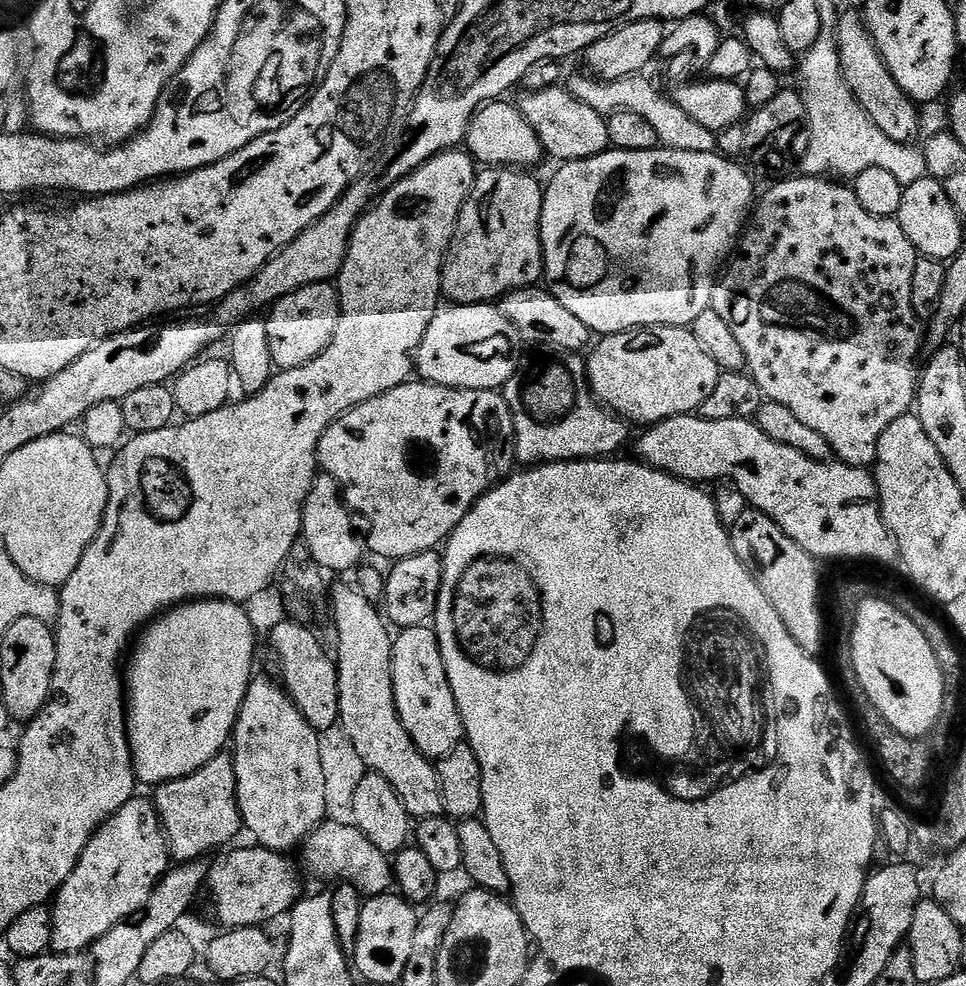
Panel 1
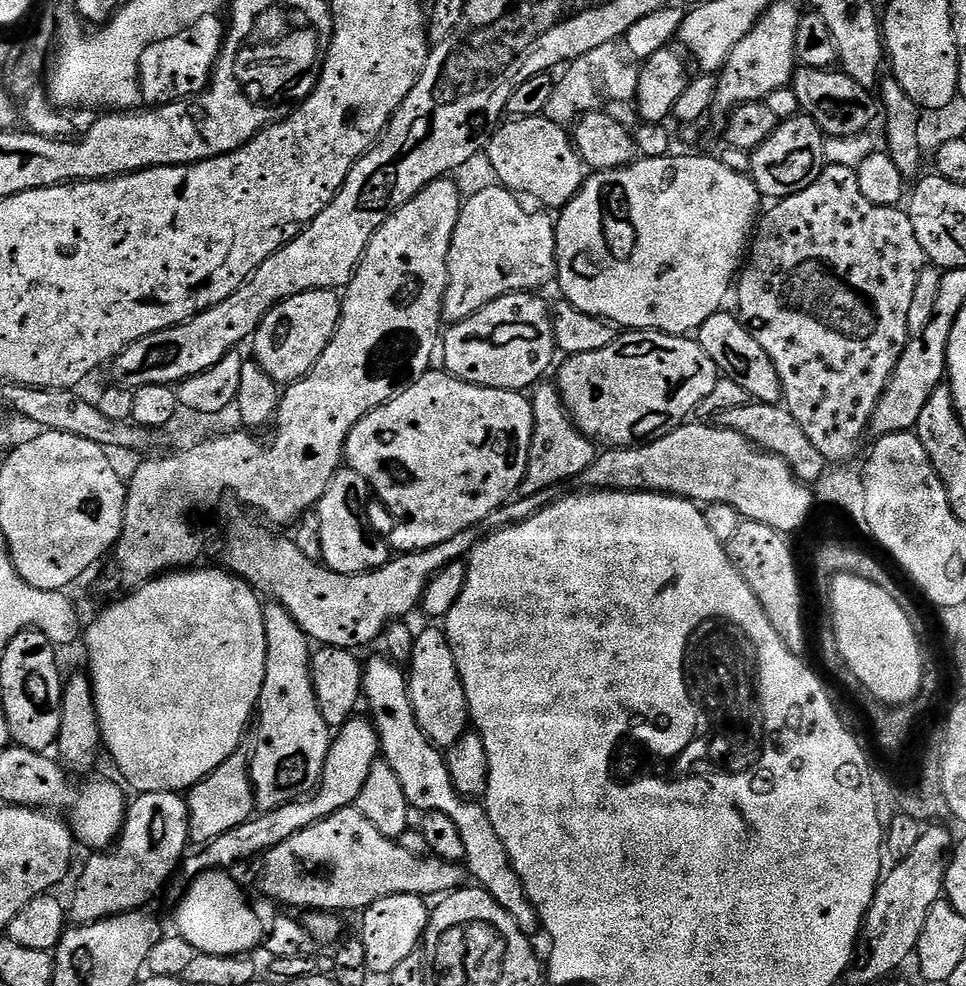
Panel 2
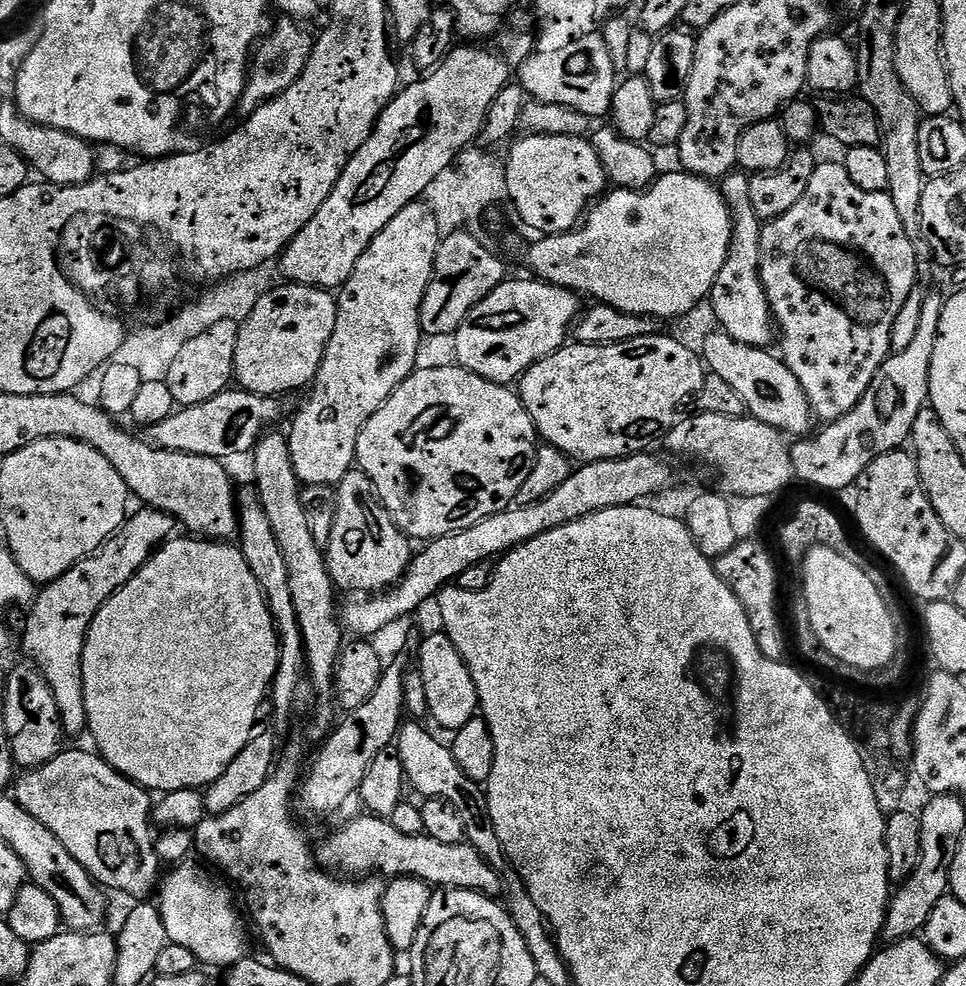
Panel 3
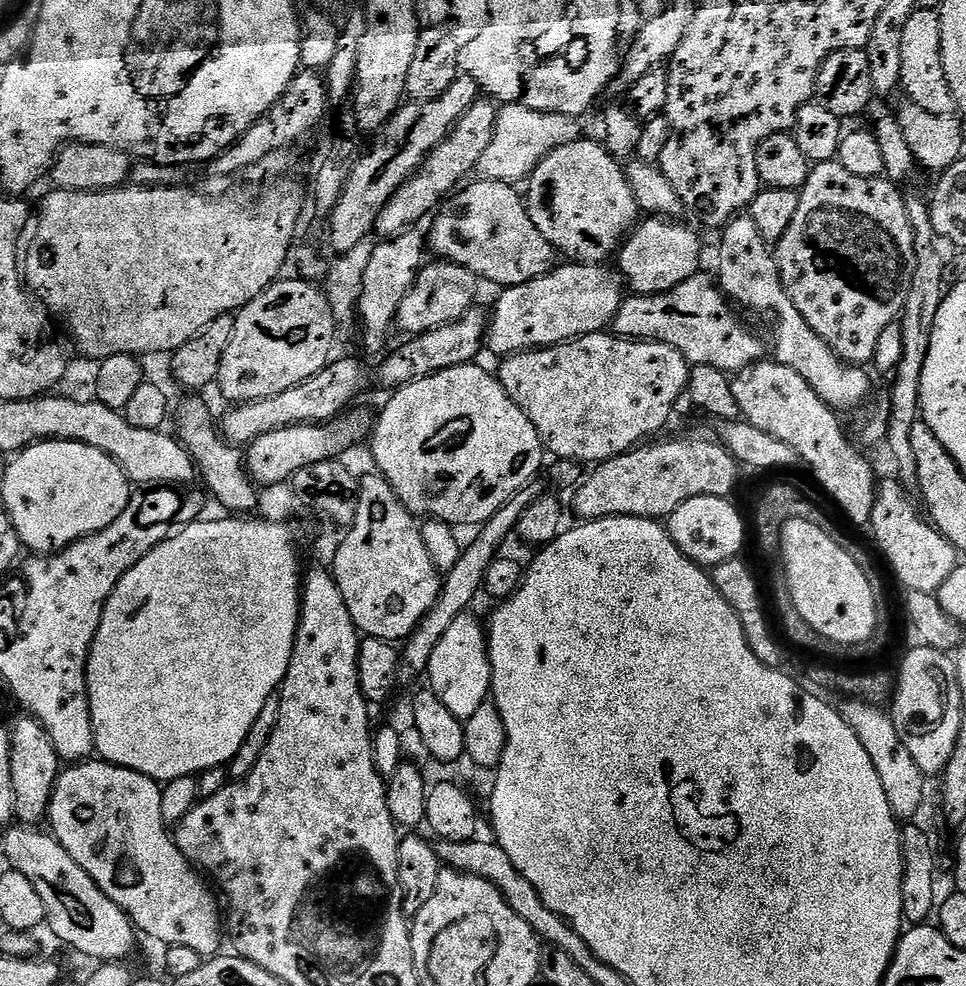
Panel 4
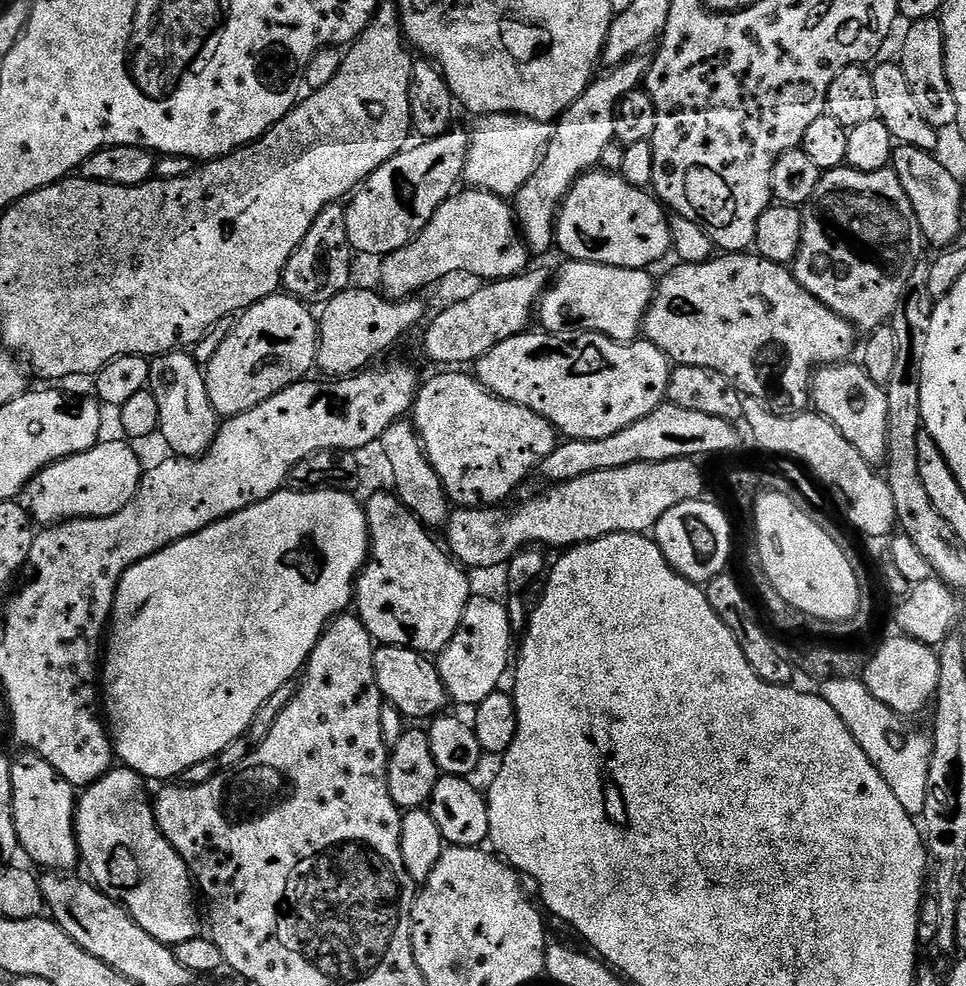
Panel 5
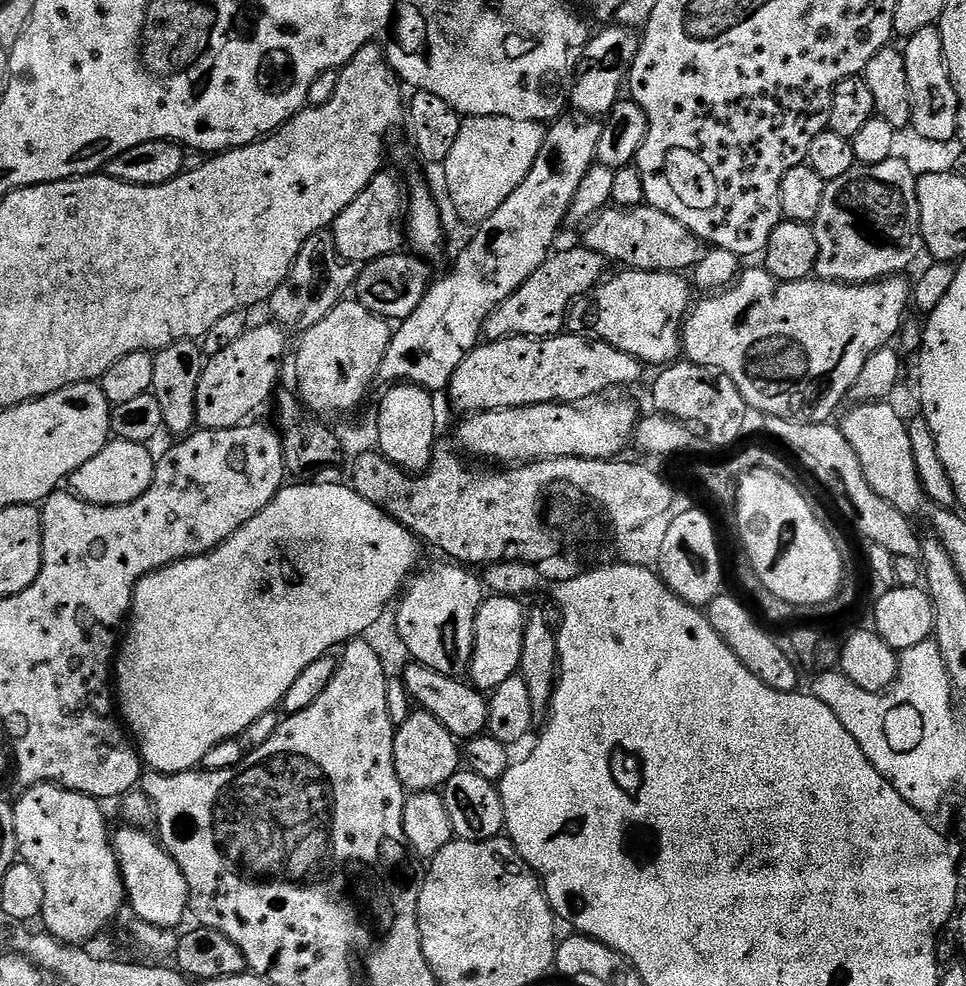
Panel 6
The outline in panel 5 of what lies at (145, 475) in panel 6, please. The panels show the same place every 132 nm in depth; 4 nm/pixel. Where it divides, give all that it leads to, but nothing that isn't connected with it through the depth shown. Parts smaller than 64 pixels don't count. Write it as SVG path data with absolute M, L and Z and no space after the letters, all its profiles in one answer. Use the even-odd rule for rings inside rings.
M108 440L96 445L96 447L86 450L77 456L71 456L65 460L59 460L48 468L41 470L32 479L32 483L26 489L26 507L35 523L40 526L51 526L66 520L79 520L87 518L98 520L101 516L113 516L118 514L132 501L134 494L140 489L140 477L142 467L140 460L136 457L136 452L131 443L120 440Z

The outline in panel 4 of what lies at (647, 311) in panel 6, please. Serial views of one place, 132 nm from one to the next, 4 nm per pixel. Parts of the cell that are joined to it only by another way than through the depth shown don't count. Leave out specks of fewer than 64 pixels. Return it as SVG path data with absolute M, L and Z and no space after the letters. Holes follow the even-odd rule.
M568 262L557 266L542 278L534 278L525 284L513 288L504 288L496 300L496 309L490 312L487 347L493 348L500 358L515 356L517 352L530 352L534 348L551 348L554 344L563 344L592 332L605 331L618 314L624 303L625 293L620 293L621 281L607 272L607 267L583 262Z

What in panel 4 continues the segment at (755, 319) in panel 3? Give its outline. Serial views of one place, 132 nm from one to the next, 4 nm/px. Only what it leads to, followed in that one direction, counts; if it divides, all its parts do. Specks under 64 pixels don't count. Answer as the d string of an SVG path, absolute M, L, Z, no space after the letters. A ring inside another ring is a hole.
M741 214L731 220L724 225L722 235L718 287L733 305L761 312L764 316L773 316L777 320L775 363L784 364L790 370L802 374L814 394L818 394L818 398L822 398L822 402L834 410L856 408L866 403L872 392L872 384L864 373L865 369L840 359L821 336L810 330L806 318L798 314L794 302L790 302L784 289L773 249L762 238L758 226L754 226L751 215Z

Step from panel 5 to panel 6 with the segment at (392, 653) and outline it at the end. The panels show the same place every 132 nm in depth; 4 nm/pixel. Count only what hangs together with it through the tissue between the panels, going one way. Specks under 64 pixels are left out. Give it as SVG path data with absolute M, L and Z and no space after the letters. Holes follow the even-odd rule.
M412 662L409 665L409 668L402 672L402 679L413 705L434 714L434 718L438 718L438 722L442 722L442 726L446 726L446 730L450 730L450 734L460 742L471 740L487 729L488 696L481 689L473 688L471 683L455 676L430 670L430 666L425 664Z

